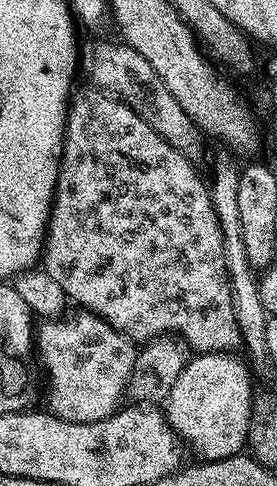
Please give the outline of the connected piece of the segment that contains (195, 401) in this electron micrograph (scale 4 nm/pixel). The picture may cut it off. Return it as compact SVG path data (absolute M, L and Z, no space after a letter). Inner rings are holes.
M198 353L187 362L186 368L180 373L180 377L176 377L176 385L172 385L169 395L165 396L164 414L168 425L173 429L174 434L178 436L183 444L195 447L196 450L202 451L201 458L209 461L212 459L227 459L233 455L239 454L247 446L250 437L250 425L252 422L252 403L250 407L250 375L246 372L246 367L238 359L233 359L235 356L230 353Z

